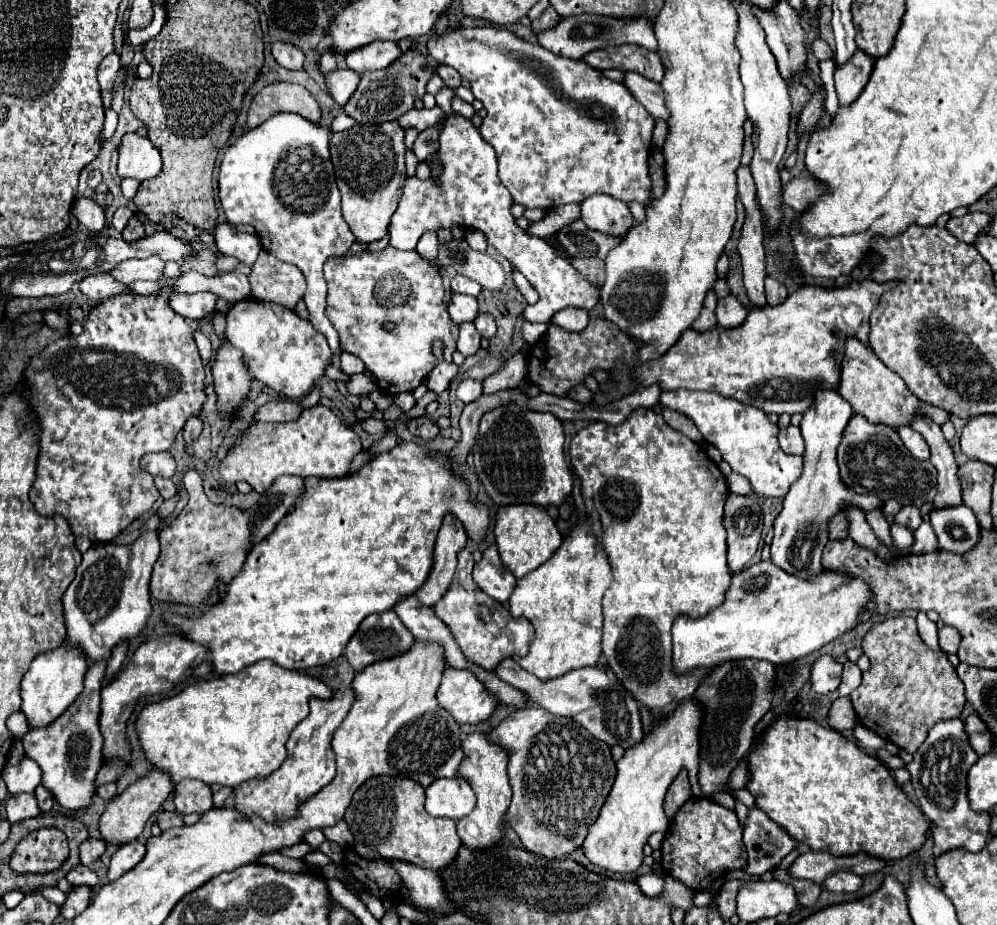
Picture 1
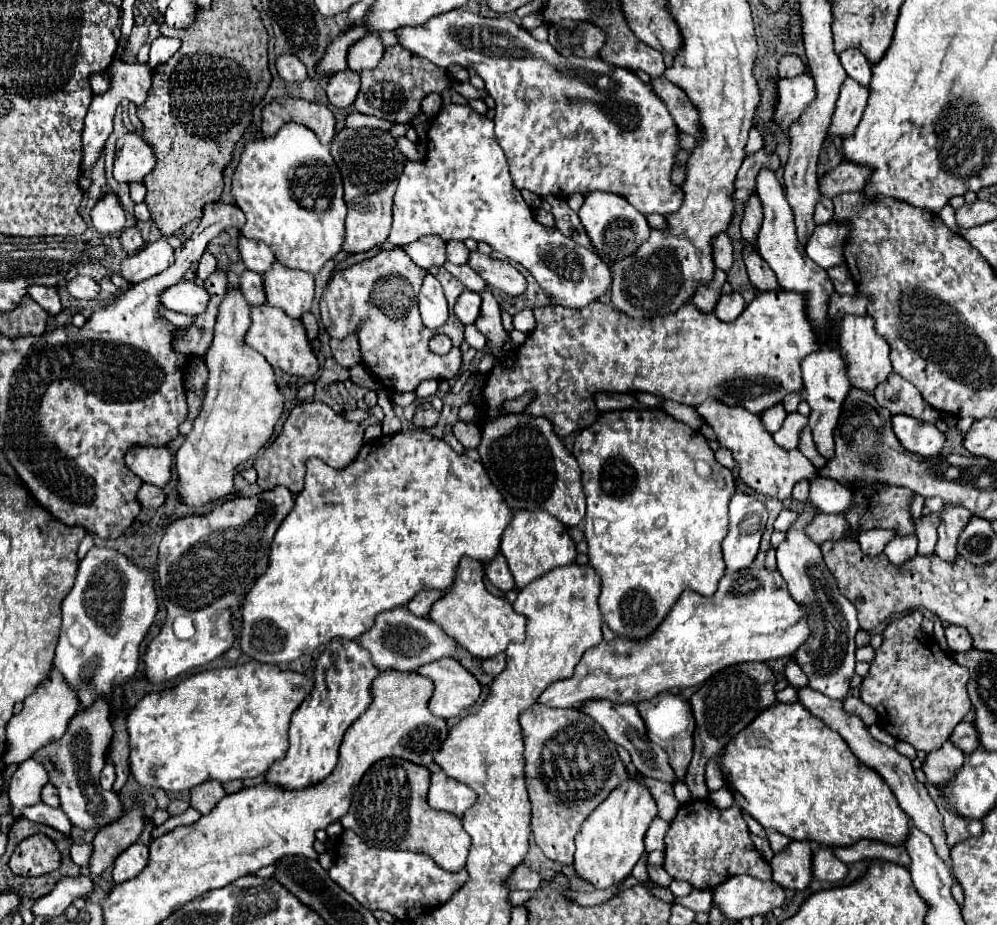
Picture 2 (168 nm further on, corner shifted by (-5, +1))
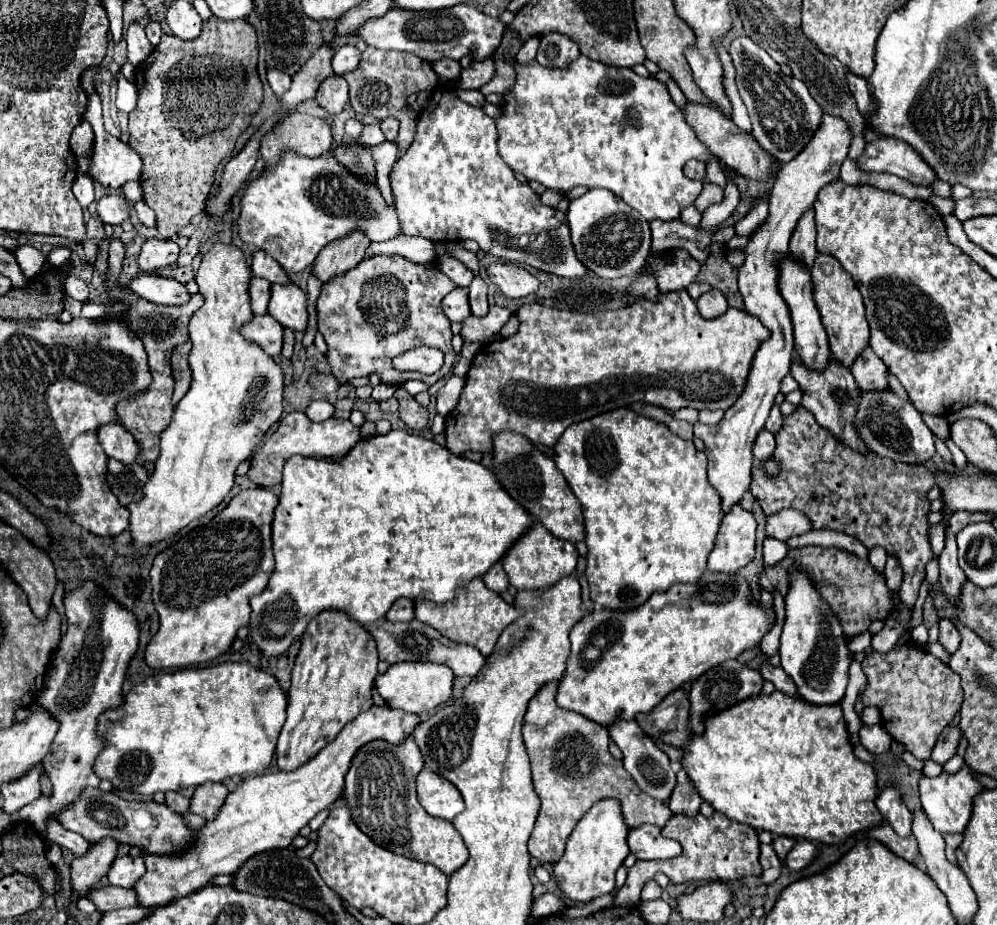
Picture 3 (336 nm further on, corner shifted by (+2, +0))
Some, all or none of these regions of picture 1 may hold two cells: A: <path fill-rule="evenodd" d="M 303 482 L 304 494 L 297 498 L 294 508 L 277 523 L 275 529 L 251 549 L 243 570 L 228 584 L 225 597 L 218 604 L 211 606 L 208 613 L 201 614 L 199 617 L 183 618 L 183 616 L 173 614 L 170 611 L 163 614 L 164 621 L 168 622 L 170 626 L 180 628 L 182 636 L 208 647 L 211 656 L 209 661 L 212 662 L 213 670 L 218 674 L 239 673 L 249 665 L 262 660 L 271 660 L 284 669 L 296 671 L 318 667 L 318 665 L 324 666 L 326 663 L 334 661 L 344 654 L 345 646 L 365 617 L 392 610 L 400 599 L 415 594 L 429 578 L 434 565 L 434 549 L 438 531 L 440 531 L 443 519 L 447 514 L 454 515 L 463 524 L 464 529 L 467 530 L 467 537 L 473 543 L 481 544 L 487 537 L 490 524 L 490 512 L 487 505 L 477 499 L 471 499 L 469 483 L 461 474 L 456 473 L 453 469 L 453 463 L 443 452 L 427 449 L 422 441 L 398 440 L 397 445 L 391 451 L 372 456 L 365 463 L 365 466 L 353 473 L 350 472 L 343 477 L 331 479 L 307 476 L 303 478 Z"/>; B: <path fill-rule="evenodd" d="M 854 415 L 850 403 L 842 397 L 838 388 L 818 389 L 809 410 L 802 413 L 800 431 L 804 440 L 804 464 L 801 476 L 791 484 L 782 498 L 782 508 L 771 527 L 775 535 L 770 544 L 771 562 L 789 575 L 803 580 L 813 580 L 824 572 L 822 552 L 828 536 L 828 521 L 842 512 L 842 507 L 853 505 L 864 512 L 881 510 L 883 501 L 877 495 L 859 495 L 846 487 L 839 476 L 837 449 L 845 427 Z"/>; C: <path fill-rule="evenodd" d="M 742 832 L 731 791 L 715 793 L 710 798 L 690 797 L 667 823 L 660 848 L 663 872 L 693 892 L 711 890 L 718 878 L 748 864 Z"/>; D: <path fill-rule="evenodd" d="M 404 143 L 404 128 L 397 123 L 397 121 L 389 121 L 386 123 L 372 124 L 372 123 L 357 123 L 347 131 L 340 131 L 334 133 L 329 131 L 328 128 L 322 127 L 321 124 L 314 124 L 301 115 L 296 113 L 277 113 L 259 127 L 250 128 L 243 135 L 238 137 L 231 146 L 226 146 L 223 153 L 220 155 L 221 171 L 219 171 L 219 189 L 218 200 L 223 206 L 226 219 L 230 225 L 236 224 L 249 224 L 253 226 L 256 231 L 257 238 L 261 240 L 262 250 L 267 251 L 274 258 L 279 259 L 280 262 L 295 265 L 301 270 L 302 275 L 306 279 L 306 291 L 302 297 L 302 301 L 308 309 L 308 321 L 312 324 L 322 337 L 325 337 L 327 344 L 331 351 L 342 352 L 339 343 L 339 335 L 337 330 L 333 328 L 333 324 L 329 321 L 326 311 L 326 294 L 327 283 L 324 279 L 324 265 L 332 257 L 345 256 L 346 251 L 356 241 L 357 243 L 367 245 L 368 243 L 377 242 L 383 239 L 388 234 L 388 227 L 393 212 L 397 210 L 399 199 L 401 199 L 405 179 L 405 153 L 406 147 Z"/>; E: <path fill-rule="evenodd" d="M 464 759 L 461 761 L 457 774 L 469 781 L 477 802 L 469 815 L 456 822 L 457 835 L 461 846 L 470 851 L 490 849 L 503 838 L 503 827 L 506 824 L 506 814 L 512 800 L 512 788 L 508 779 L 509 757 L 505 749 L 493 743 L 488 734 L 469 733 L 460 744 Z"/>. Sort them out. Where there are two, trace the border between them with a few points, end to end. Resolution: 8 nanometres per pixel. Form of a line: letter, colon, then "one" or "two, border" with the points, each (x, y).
A: one
B: one
C: two, border (710, 798), (722, 806), (735, 810)
D: two, border (330, 133), (329, 158), (340, 195), (341, 214), (355, 240)
E: one

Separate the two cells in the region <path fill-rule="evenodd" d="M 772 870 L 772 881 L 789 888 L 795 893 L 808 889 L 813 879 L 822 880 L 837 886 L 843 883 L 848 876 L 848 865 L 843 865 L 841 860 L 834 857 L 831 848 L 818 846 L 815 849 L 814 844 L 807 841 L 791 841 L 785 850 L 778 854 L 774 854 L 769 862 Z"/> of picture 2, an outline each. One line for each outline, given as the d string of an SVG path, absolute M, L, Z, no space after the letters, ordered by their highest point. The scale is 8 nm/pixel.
M791 841L785 850L774 854L769 862L772 881L795 893L808 889L813 881L814 849L814 844L807 841Z
M825 846L814 849L812 871L813 879L831 883L832 886L842 884L849 872L848 865L843 865L831 853L831 848Z

